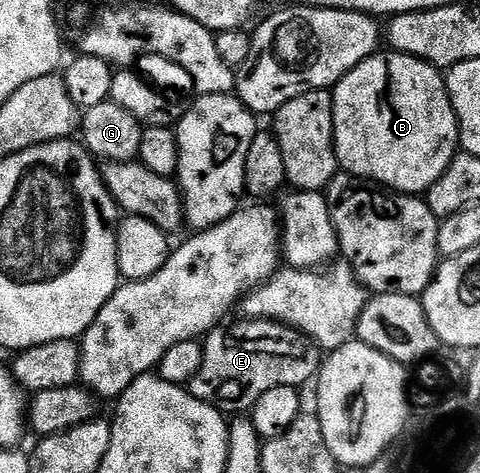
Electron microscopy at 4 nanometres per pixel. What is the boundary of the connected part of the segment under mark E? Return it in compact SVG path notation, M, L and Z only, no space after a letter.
M242 320L239 326L231 330L215 328L205 335L202 348L202 363L200 372L188 383L188 389L196 400L216 408L224 416L242 416L254 409L256 400L264 396L264 392L281 386L302 388L306 381L317 375L323 361L324 354L310 339L292 330L288 326L265 320Z

